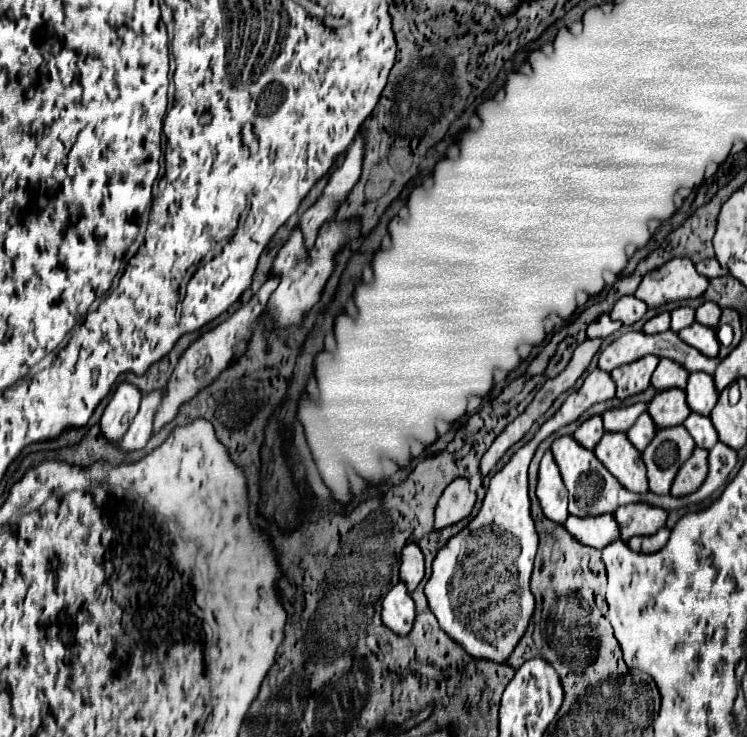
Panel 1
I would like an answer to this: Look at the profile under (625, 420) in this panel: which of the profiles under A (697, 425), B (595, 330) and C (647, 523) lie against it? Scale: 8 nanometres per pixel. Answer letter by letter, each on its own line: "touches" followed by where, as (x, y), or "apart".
A: apart
B: apart
C: apart

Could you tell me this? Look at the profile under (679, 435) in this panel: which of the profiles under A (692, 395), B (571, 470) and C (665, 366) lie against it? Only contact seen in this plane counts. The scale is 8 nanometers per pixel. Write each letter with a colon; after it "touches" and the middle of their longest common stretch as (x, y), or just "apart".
A: apart
B: touches (656, 494)
C: apart

